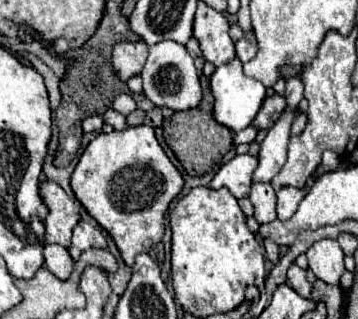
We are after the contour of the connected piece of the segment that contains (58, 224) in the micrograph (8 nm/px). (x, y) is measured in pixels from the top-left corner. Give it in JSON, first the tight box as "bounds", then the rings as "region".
{"bounds":[41,180,79,248],"region":[[[51,180],[41,182],[41,198],[49,208],[49,214],[45,220],[47,244],[61,244],[69,248],[71,232],[79,222],[79,210],[75,202],[65,194],[65,190],[59,184]]]}

